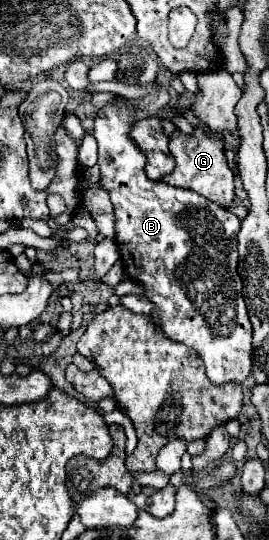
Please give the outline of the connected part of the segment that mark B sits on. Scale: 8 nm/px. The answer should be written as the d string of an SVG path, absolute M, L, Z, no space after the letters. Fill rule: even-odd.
M120 105L104 107L94 123L94 135L98 141L98 165L100 165L100 185L108 191L114 205L116 217L116 243L122 251L122 265L126 275L132 281L138 281L144 287L144 297L154 303L150 311L152 323L168 337L170 341L184 343L198 353L204 361L206 377L214 385L224 383L242 383L252 371L252 325L248 321L246 303L242 297L242 281L238 275L238 241L240 219L220 205L208 201L206 197L188 191L176 189L162 181L152 181L144 173L146 157L128 137L132 131L130 125L132 109Z

